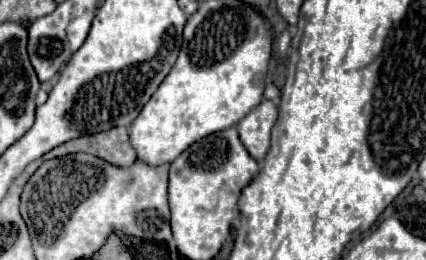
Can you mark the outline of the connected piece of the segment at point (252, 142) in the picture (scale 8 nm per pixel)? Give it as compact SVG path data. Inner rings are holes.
M262 100L254 110L250 110L240 122L238 122L238 134L248 150L248 154L262 162L268 148L270 148L270 132L276 122L276 104L270 100Z

